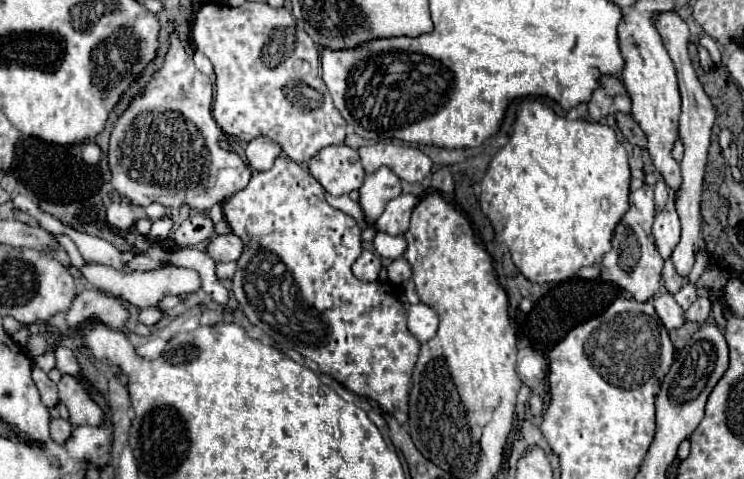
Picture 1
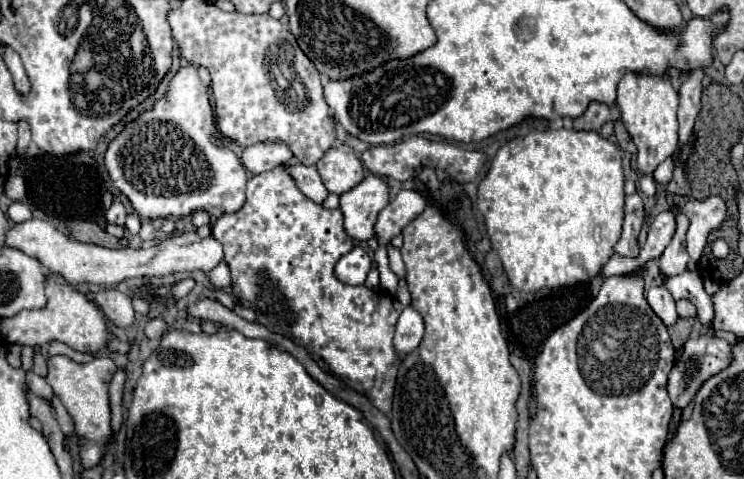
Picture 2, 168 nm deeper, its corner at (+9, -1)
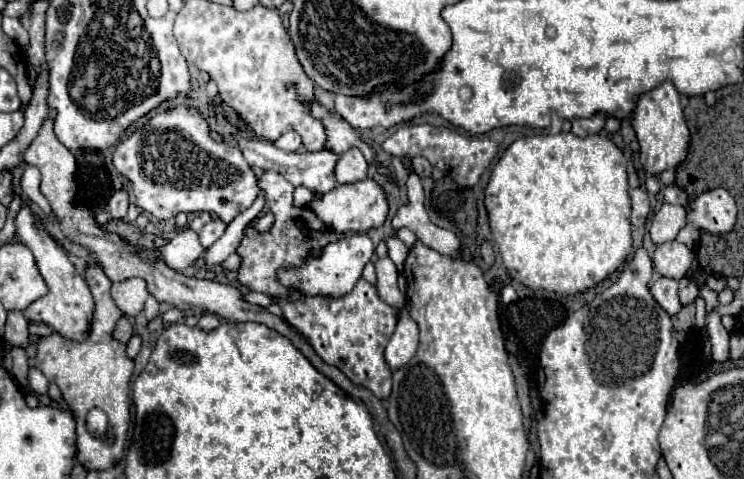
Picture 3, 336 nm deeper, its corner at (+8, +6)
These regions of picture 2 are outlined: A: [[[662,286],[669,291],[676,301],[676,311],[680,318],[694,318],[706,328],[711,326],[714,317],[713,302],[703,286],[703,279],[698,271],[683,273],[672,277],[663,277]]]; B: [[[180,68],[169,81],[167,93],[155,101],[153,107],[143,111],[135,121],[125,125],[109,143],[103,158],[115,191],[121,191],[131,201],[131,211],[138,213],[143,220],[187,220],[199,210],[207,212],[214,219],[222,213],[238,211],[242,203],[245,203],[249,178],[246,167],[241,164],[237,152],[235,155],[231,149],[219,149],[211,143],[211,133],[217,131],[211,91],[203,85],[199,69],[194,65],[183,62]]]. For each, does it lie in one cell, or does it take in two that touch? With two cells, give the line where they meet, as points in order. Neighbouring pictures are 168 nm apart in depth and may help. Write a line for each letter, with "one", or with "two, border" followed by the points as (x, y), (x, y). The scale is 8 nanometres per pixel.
A: two, border (676, 301), (680, 298), (686, 298), (694, 306), (696, 318)
B: one

